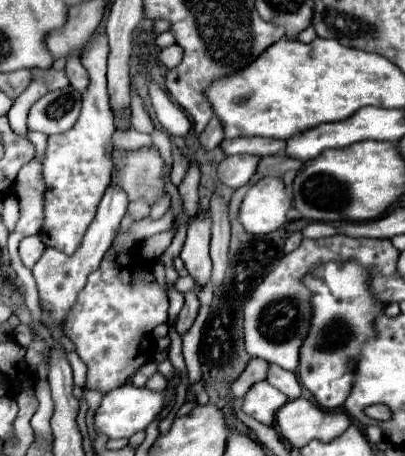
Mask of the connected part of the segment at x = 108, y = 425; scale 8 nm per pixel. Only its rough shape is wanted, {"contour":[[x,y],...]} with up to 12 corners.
{"contour":[[112,389],[94,413],[108,439],[128,439],[162,411],[168,393]]}

